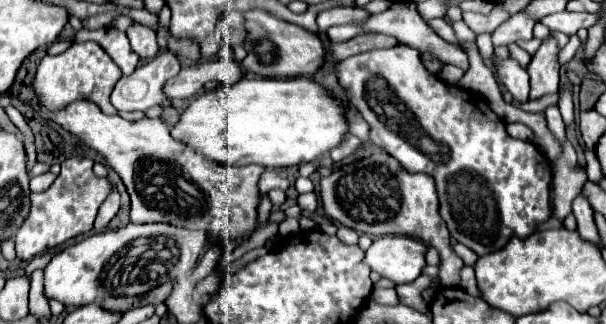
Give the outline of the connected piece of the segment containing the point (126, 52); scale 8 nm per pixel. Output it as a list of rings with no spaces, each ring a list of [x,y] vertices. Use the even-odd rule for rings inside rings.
[[[98,28],[98,30],[80,30],[76,32],[76,40],[94,40],[100,44],[110,58],[120,66],[122,74],[132,74],[138,66],[138,56],[128,44],[128,38],[124,32],[114,30],[114,28]]]

